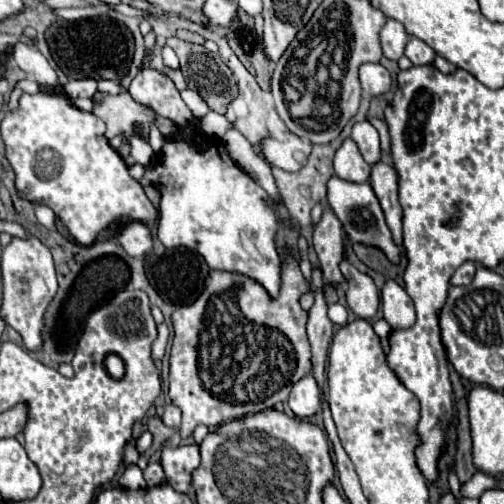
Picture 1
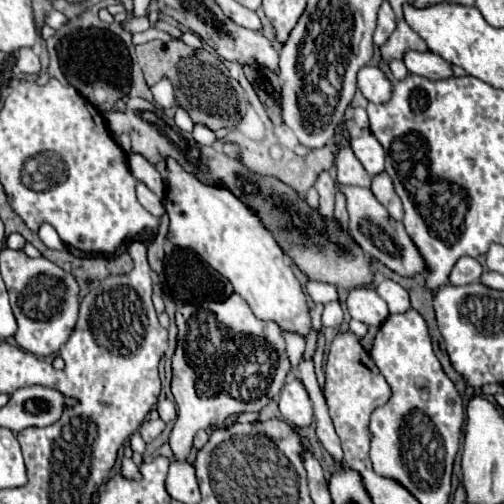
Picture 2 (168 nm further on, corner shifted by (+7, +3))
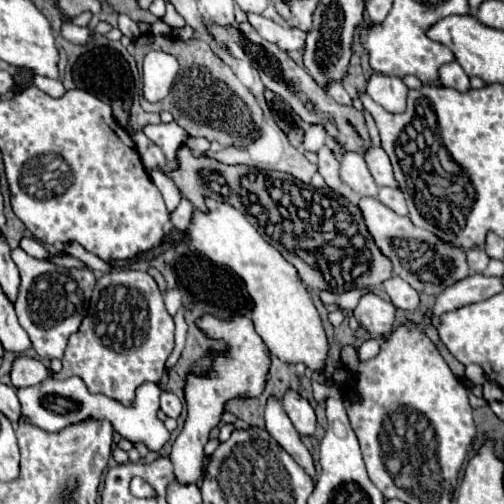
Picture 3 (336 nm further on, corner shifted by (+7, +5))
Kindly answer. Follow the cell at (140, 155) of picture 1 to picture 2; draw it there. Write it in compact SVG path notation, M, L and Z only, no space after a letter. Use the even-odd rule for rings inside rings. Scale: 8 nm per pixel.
M128 153L128 167L132 171L132 175L142 181L150 191L154 191L158 197L164 197L164 189L166 189L166 181L164 177L154 169L154 165L150 161L144 161L144 157L140 157L140 153Z

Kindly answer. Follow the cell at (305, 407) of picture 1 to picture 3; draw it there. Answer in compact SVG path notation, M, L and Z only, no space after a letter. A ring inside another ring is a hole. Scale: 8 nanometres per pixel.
M288 391L282 399L282 405L284 405L284 411L290 417L292 425L296 427L296 431L302 437L310 437L316 429L316 415L314 415L314 409L310 407L310 403L304 397L300 397L300 393Z

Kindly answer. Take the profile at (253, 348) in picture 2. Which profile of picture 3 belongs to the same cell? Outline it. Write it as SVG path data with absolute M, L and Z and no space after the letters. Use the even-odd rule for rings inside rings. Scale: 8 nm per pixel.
M204 315L198 321L198 327L206 331L214 339L222 339L230 345L230 351L226 355L218 355L214 361L214 369L208 377L196 377L190 375L186 383L186 403L188 403L188 417L184 423L182 433L174 441L170 459L174 465L174 475L178 483L198 483L204 477L204 445L208 443L208 433L212 427L218 425L222 413L224 413L224 401L234 397L258 397L264 391L266 373L270 367L270 355L260 339L260 335L254 331L254 325L244 315L236 315L230 321L222 321L212 315Z

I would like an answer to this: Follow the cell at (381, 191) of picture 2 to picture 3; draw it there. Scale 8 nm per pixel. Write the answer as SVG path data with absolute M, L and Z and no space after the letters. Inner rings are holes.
M382 187L378 199L380 199L386 207L390 207L394 213L398 213L398 215L408 215L408 207L406 207L406 201L404 201L404 195L402 195L400 189Z

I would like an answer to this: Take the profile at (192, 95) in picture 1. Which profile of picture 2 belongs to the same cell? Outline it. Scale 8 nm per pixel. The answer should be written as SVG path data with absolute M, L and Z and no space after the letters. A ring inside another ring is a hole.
M178 107L176 109L176 115L174 115L174 121L176 121L176 125L182 129L182 131L192 131L192 119L190 119L190 115L188 115L188 111L184 109L184 107Z

